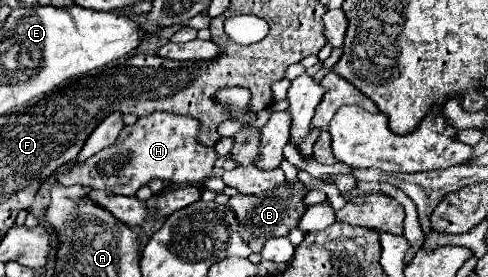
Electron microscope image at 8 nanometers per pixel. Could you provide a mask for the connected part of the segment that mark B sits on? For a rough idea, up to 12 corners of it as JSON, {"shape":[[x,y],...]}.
{"shape":[[302,182],[236,194],[240,236],[252,252],[288,236],[306,212]]}

